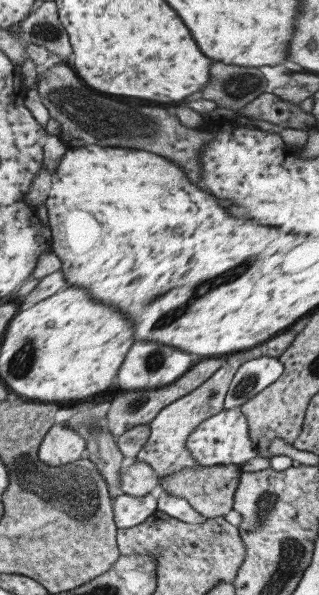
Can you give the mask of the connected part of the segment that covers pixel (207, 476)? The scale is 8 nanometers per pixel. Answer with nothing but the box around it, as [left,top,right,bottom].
[159,464,243,518]

